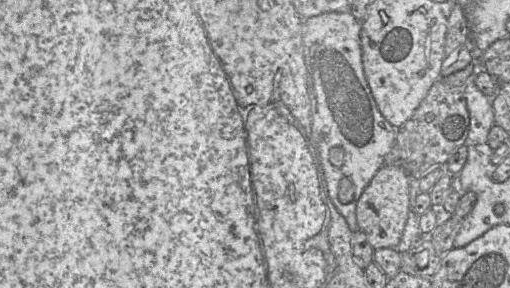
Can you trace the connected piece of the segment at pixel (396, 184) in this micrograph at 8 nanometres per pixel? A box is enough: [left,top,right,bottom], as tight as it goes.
[356,165,411,250]

